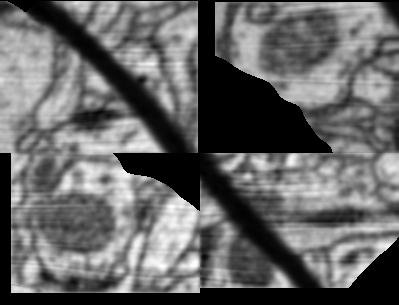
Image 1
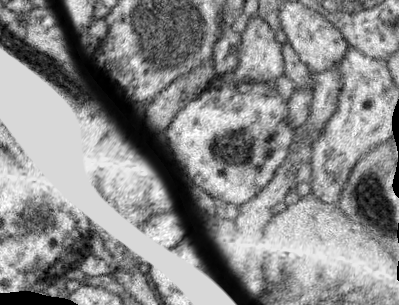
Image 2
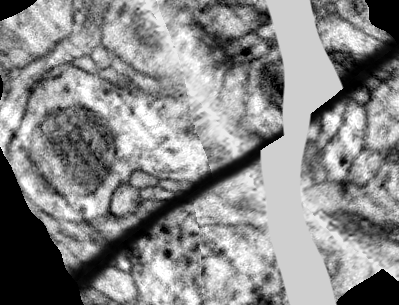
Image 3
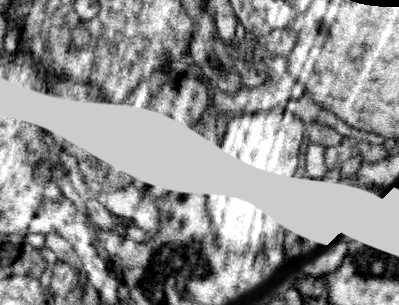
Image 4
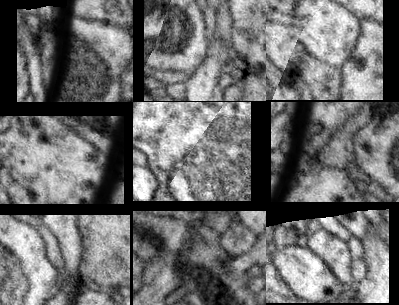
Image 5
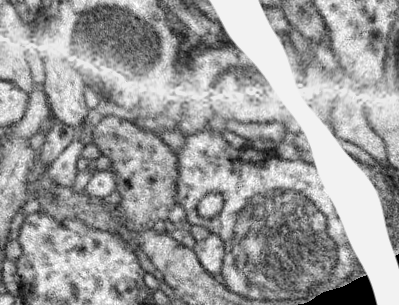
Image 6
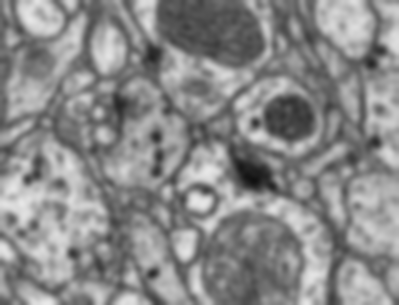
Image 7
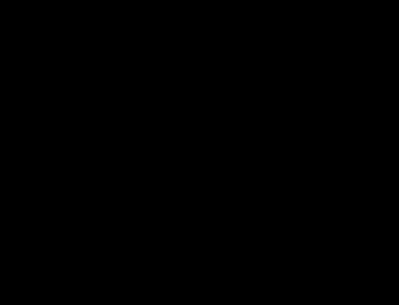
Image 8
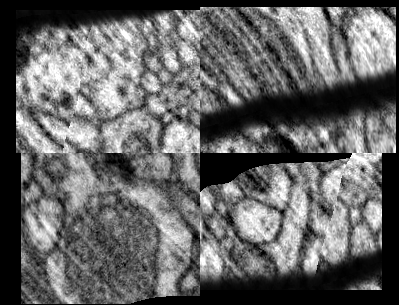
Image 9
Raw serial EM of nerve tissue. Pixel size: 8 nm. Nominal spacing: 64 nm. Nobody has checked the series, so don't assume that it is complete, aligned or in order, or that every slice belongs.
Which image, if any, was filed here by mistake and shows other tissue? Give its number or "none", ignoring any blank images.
4

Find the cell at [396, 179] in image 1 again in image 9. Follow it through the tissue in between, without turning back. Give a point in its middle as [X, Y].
[249, 220]

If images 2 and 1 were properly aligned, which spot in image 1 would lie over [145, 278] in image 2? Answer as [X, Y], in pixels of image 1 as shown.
[340, 105]

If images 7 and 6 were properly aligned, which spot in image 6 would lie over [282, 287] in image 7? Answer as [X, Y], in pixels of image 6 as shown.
[320, 248]

